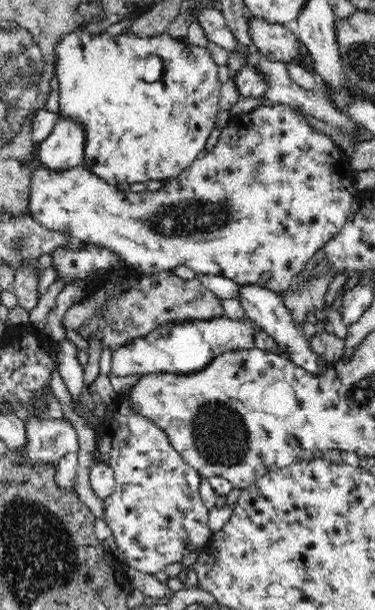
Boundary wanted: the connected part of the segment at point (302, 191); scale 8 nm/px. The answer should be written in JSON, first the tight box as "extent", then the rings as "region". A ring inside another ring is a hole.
{"extent":[29,103,359,294],"region":[[[282,103],[273,106],[261,105],[246,114],[232,115],[228,125],[221,129],[219,139],[212,151],[202,153],[188,168],[181,171],[176,177],[165,181],[162,188],[155,192],[150,190],[121,192],[116,186],[110,185],[86,169],[83,164],[64,170],[46,169],[40,165],[31,173],[29,214],[42,227],[50,231],[67,233],[70,237],[84,241],[86,244],[96,244],[108,248],[111,252],[118,254],[125,265],[131,266],[139,273],[172,271],[177,265],[185,265],[196,274],[226,277],[234,280],[240,286],[260,285],[279,294],[283,289],[288,289],[290,281],[308,267],[308,264],[316,258],[325,243],[330,241],[330,238],[334,237],[334,234],[338,233],[344,227],[344,223],[348,221],[348,213],[350,213],[354,197],[359,192],[353,184],[354,176],[355,172],[345,153],[326,134],[322,134],[308,125],[300,110]]]}

